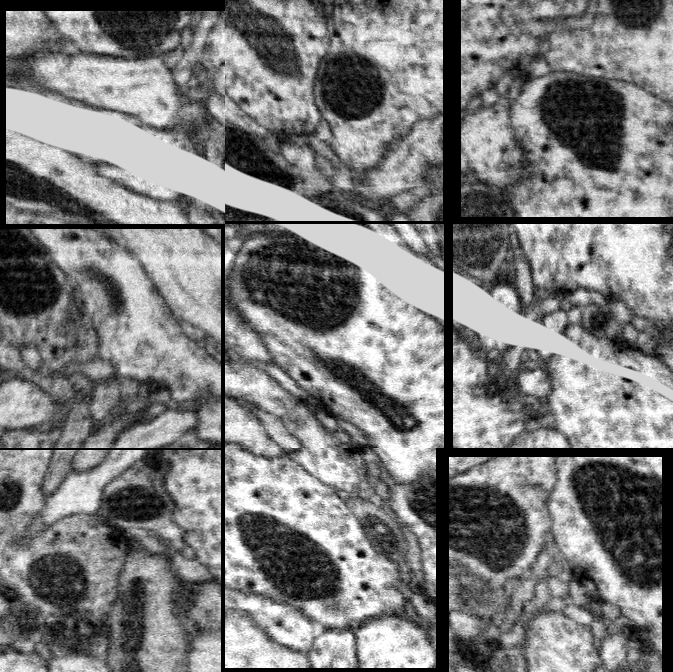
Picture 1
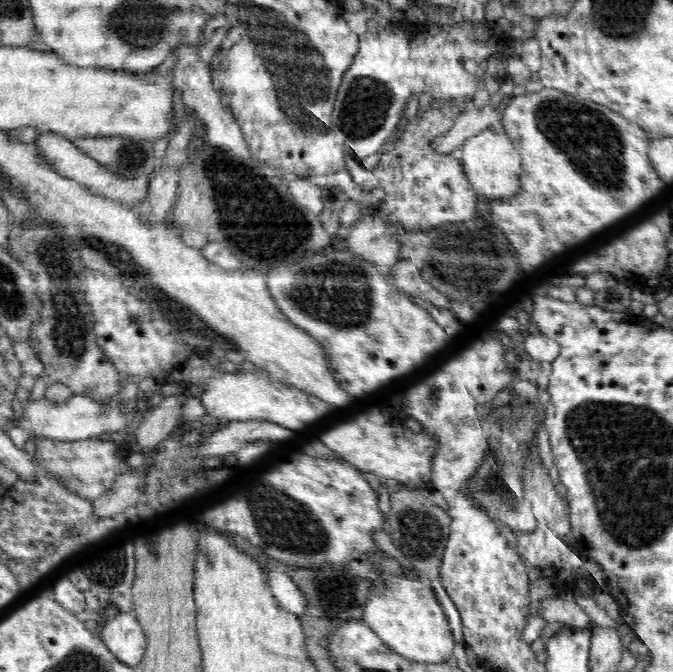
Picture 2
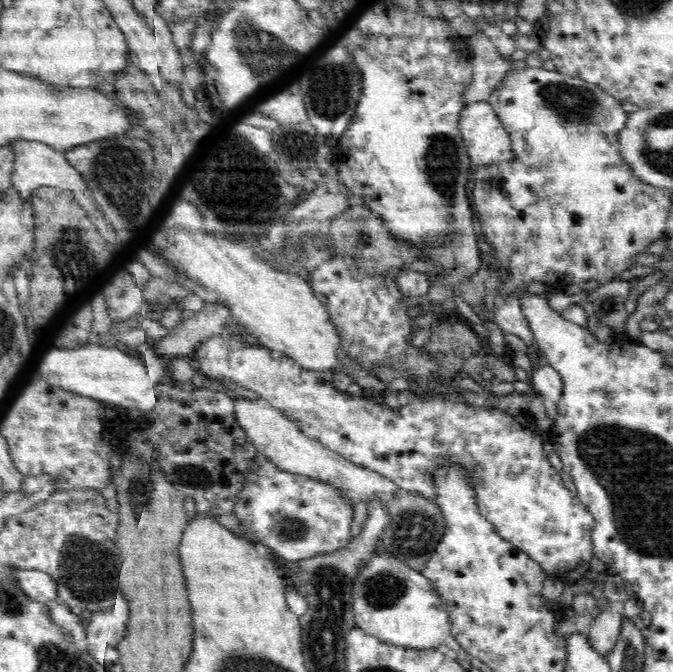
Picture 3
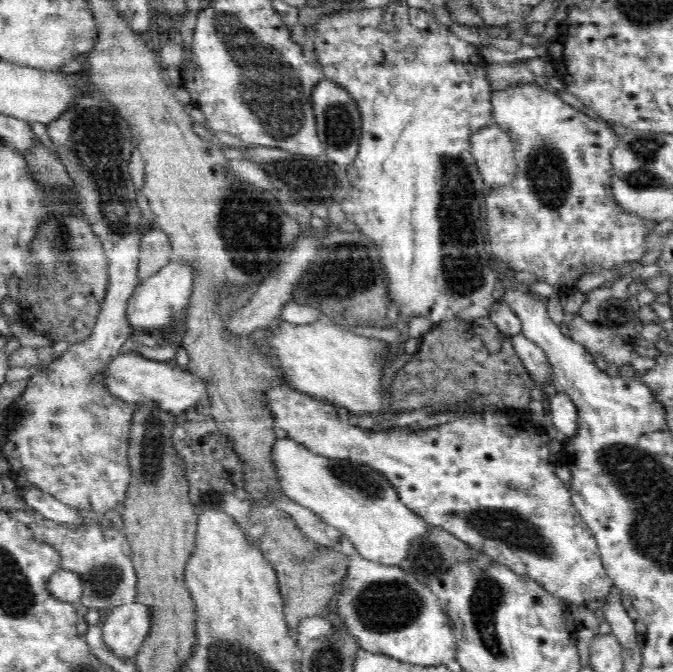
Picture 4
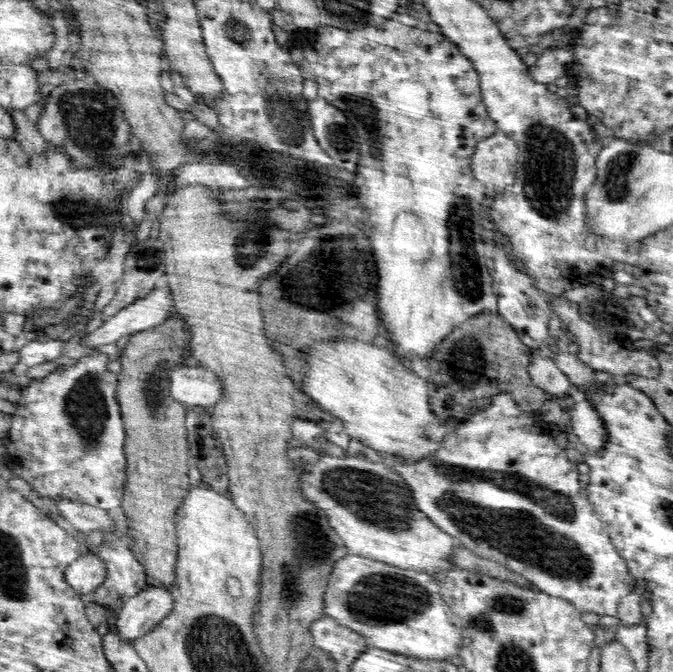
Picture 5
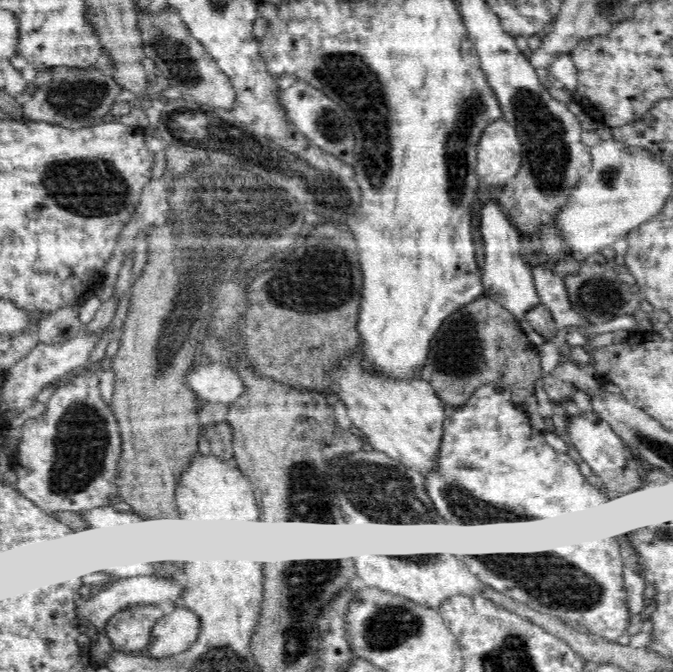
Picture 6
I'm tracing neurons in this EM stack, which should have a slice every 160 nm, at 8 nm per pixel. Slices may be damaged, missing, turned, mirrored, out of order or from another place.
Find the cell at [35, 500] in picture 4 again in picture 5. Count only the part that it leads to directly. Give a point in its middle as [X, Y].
[85, 518]

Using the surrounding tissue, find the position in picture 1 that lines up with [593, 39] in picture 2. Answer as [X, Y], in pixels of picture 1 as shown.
[612, 24]

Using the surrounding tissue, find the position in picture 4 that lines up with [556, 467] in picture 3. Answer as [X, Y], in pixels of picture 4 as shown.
[559, 482]

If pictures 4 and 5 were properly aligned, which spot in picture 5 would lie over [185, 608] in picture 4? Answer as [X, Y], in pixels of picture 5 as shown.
[178, 599]

